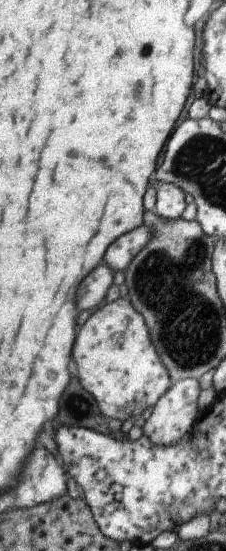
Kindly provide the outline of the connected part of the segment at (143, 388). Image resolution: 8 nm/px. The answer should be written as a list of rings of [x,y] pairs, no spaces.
[[[127,297],[105,303],[93,315],[89,315],[89,319],[79,327],[79,331],[75,335],[71,357],[75,361],[81,387],[93,395],[101,415],[116,425],[131,416],[140,416],[145,409],[151,409],[155,402],[171,387],[167,368],[161,363],[152,346],[144,319],[133,309]]]

